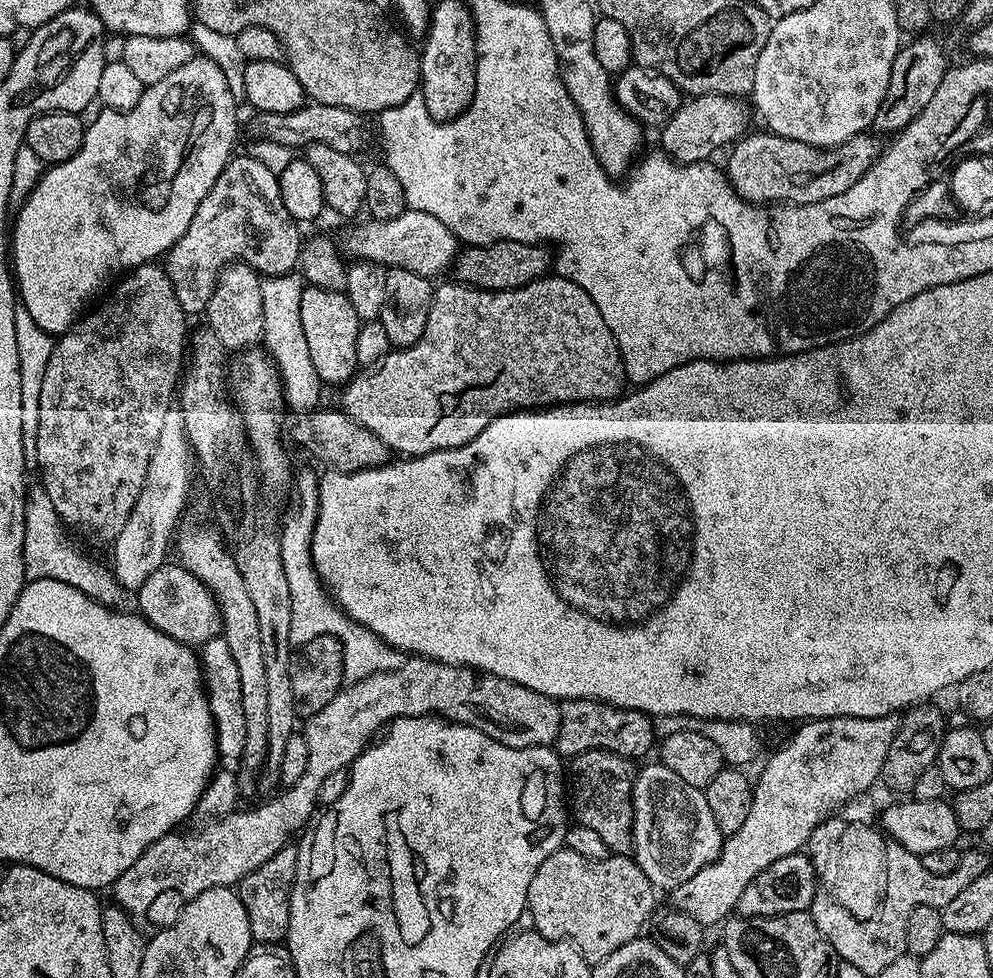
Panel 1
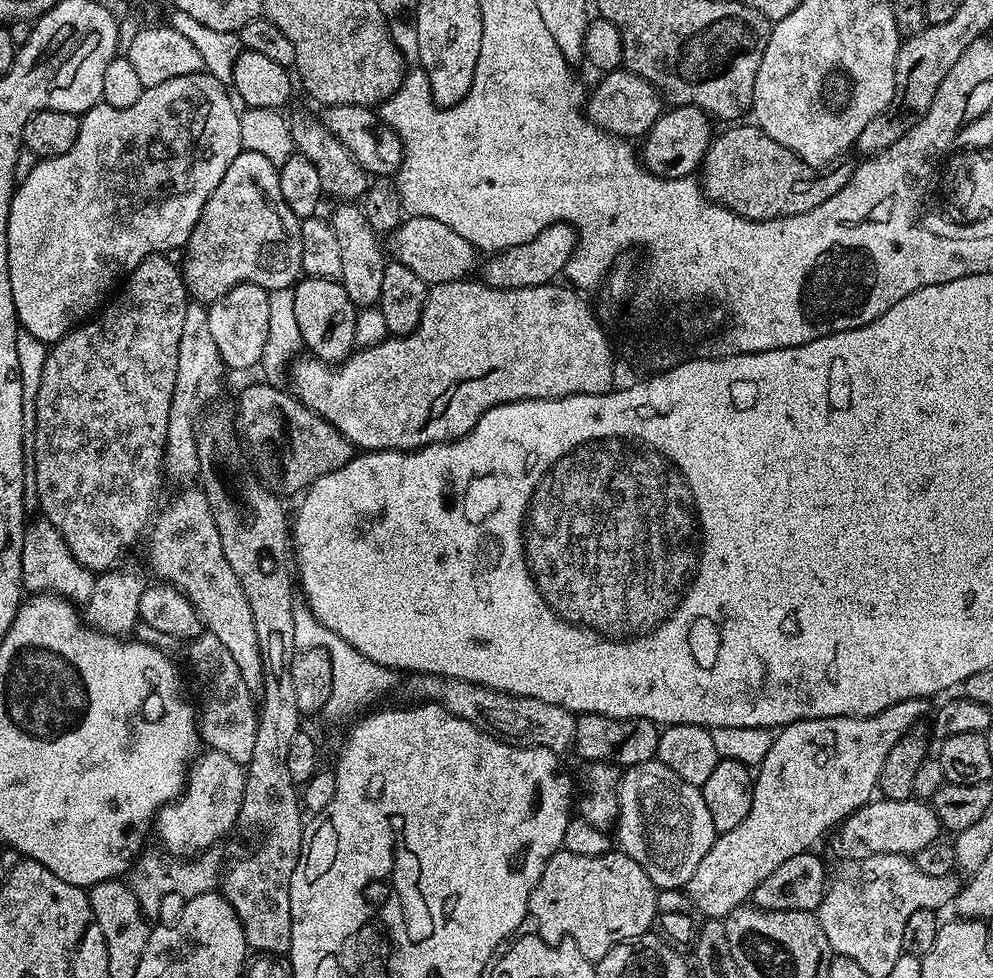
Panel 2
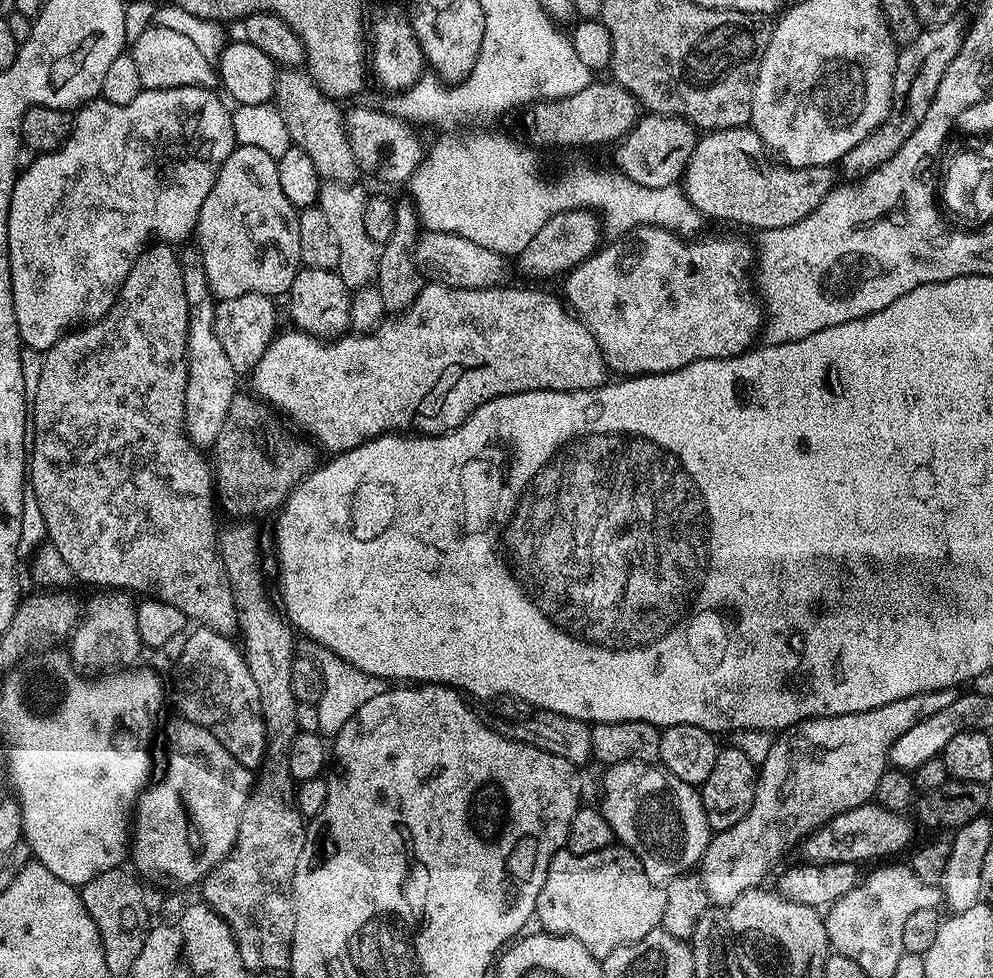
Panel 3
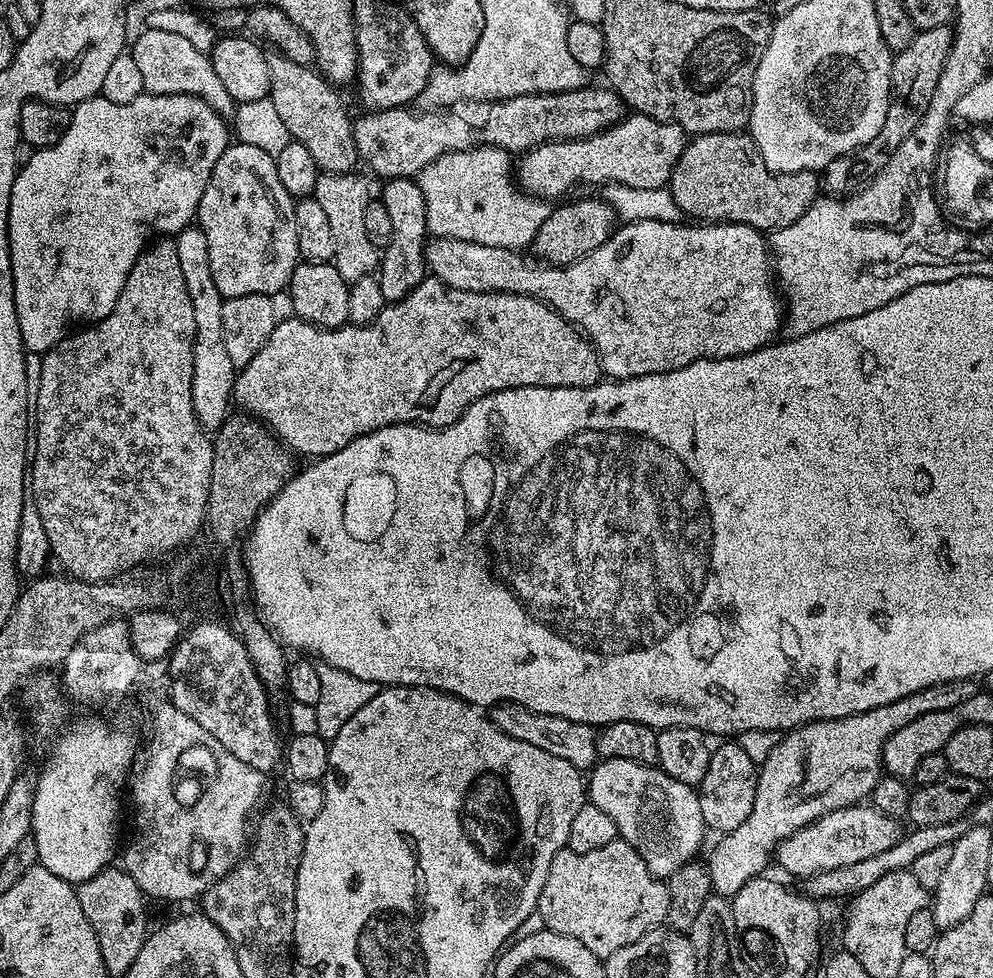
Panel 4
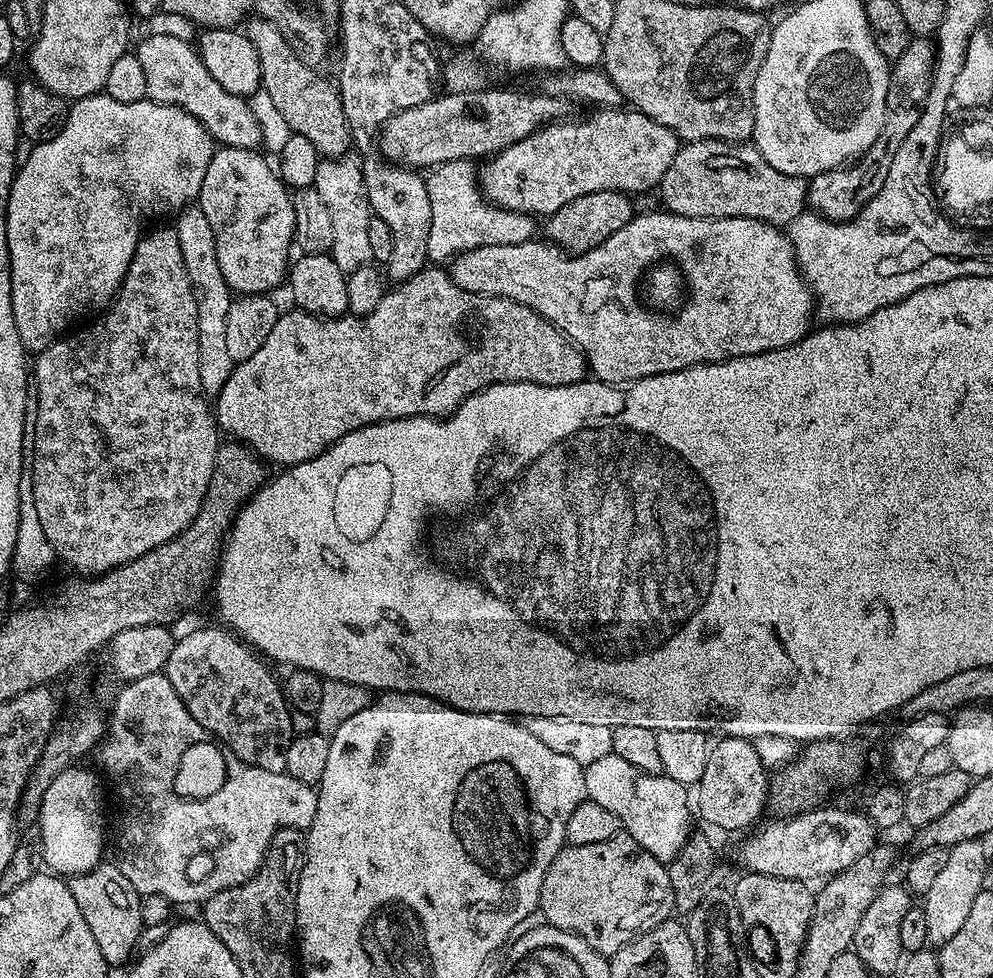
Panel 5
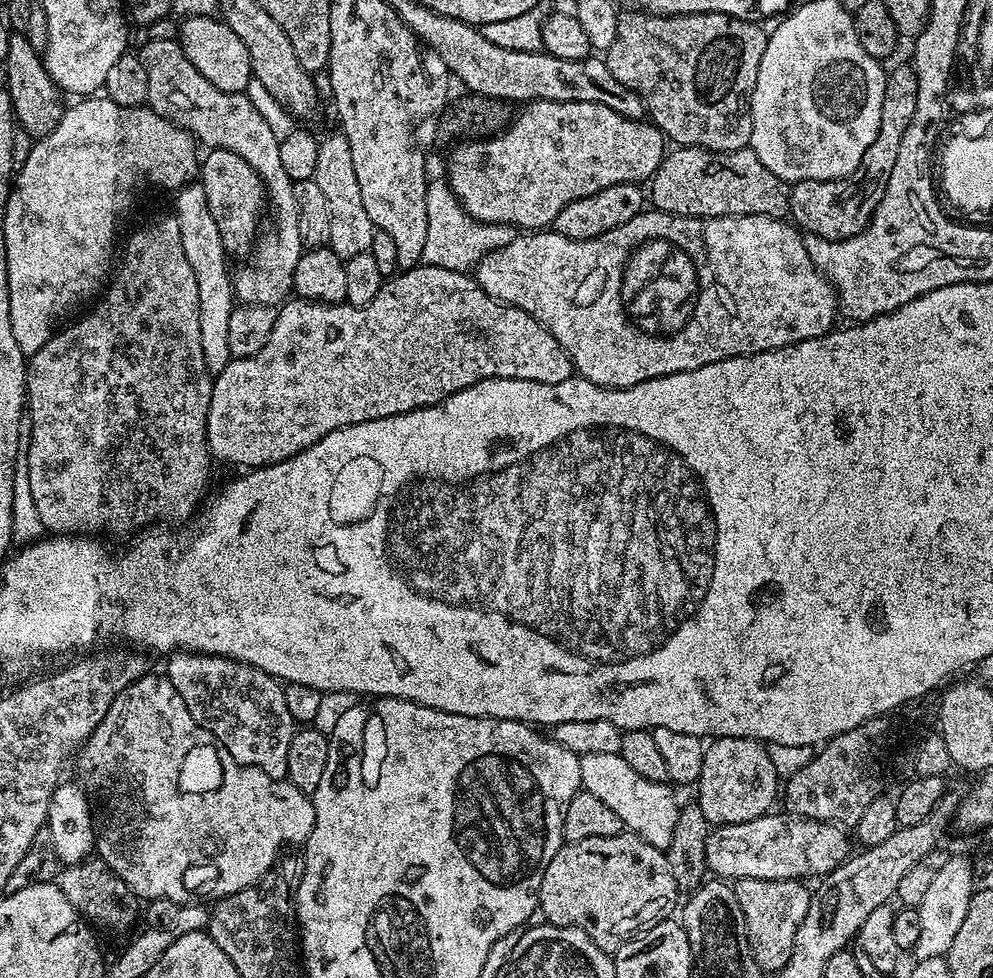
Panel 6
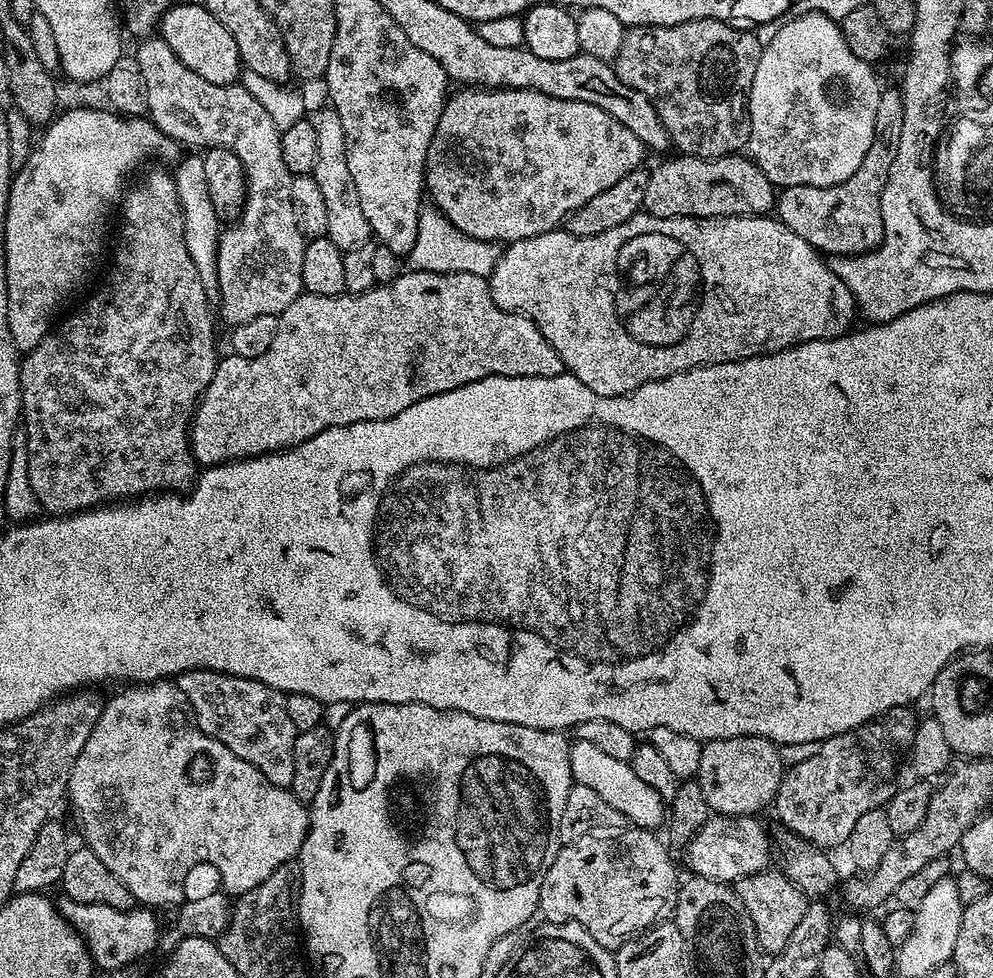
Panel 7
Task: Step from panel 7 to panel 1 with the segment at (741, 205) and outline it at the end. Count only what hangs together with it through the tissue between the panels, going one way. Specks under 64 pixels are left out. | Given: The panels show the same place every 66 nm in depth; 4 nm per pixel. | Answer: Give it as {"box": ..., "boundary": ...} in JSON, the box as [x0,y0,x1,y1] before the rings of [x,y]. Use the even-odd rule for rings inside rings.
{"box":[726,130,882,206],"boundary":[[[767,130],[749,131],[740,137],[727,149],[728,168],[726,167],[726,177],[732,184],[733,190],[742,199],[750,204],[763,204],[771,206],[773,204],[809,204],[810,202],[822,202],[826,198],[834,198],[834,194],[843,194],[850,190],[882,151],[881,137],[876,134],[861,134],[842,142],[837,148],[815,148],[806,142],[798,142],[794,138],[782,138],[774,132]]]}

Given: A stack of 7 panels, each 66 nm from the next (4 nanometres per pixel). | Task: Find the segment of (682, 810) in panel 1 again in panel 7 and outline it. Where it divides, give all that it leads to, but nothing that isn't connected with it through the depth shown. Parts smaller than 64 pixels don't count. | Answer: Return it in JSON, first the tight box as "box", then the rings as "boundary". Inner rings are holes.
{"box":[568,739,666,830],"boundary":[[[573,739],[568,753],[570,754],[570,770],[575,783],[582,786],[590,786],[602,797],[614,810],[619,810],[628,819],[629,825],[638,828],[656,830],[665,823],[666,820],[666,801],[660,797],[658,790],[646,786],[638,774],[634,774],[631,763],[618,758],[610,758],[594,742]]]}

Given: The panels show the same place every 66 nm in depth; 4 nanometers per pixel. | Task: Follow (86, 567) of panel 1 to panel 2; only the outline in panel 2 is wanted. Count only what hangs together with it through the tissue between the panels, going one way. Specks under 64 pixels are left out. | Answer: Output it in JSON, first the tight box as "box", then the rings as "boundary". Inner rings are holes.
{"box":[22,518,97,604],"boundary":[[[37,518],[25,525],[22,548],[23,589],[30,594],[50,592],[61,595],[75,604],[85,604],[94,593],[97,575],[78,562],[49,520]]]}

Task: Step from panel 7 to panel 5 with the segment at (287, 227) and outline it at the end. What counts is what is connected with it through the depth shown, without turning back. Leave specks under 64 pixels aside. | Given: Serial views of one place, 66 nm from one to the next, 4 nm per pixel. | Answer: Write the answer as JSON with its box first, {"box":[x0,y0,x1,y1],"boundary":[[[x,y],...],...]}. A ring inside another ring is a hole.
{"box":[134,32,262,150],"boundary":[[[156,32],[146,37],[140,45],[135,45],[134,51],[146,77],[147,99],[186,110],[202,122],[217,145],[253,150],[261,147],[262,130],[258,130],[258,122],[254,122],[247,99],[222,90],[222,86],[214,82],[210,70],[206,70],[199,51],[193,45],[191,48],[180,36]]]}

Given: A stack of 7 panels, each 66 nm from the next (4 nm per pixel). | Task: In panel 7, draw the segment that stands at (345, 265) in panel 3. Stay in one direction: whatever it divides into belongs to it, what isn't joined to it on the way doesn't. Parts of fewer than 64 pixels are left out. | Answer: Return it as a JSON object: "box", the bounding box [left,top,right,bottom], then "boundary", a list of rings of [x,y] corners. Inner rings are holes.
{"box":[310,106,373,253],"boundary":[[[324,106],[314,123],[318,130],[318,155],[314,161],[314,170],[310,173],[314,182],[322,189],[322,198],[326,201],[326,230],[330,242],[345,253],[354,246],[362,246],[373,239],[370,222],[366,222],[366,213],[358,202],[358,190],[354,186],[354,178],[350,174],[350,166],[346,163],[346,133],[342,131],[342,118],[338,118],[338,110]]]}

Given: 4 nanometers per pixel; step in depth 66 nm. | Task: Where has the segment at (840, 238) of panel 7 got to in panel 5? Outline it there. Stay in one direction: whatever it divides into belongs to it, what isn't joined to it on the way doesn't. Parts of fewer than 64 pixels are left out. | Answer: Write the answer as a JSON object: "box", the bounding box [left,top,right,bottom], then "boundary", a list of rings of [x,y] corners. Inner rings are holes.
{"box":[807,38,936,222],"boundary":[[[914,38],[902,50],[896,60],[891,61],[888,74],[888,93],[886,94],[886,114],[882,122],[882,130],[878,138],[874,138],[874,146],[866,150],[852,163],[842,168],[823,172],[808,180],[807,207],[826,220],[839,222],[852,220],[868,205],[870,198],[882,190],[882,182],[886,182],[886,174],[890,174],[890,162],[894,162],[894,154],[898,154],[898,146],[906,142],[906,134],[918,126],[918,118],[922,118],[924,103],[932,85],[932,70],[936,66],[936,49],[928,38]]]}

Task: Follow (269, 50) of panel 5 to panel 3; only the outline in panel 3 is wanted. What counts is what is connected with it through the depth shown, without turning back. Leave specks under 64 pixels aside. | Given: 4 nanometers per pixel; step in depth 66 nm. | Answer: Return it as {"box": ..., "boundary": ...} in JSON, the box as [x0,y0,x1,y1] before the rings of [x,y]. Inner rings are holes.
{"box":[274,71,361,184],"boundary":[[[281,71],[276,77],[274,103],[282,114],[282,122],[286,122],[286,130],[290,130],[293,145],[310,154],[321,181],[350,184],[361,175],[360,163],[354,158],[354,150],[350,150],[350,138],[344,129],[341,105],[322,94],[307,71]]]}

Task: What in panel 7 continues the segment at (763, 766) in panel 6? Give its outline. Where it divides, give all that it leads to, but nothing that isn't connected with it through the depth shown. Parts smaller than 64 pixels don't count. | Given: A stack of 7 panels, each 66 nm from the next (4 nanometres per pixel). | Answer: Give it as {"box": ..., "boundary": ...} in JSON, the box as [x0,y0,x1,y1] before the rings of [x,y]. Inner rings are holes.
{"box":[695,736,786,816],"boundary":[[[735,736],[710,740],[704,744],[702,762],[698,766],[695,779],[700,782],[702,798],[706,798],[709,809],[718,816],[756,816],[764,807],[771,805],[778,794],[786,765],[780,757],[780,749],[772,740],[761,736]]]}

